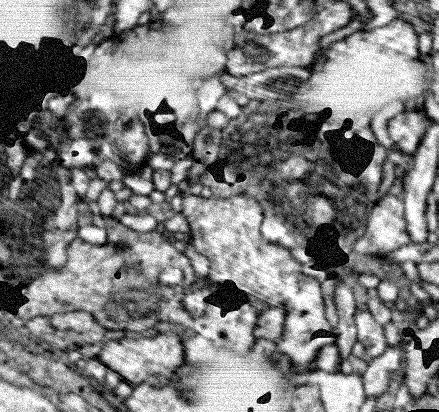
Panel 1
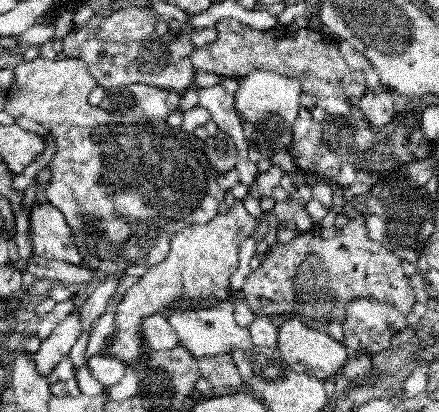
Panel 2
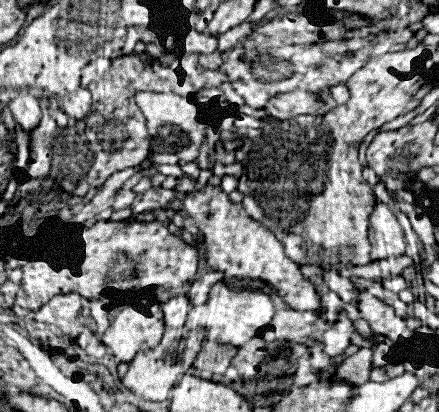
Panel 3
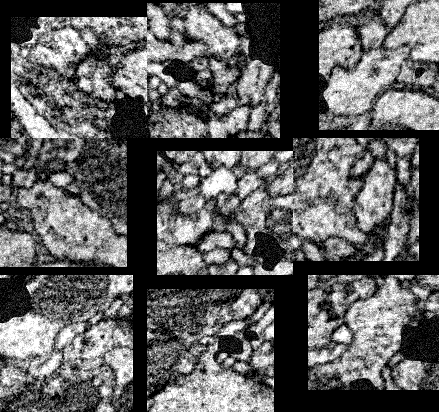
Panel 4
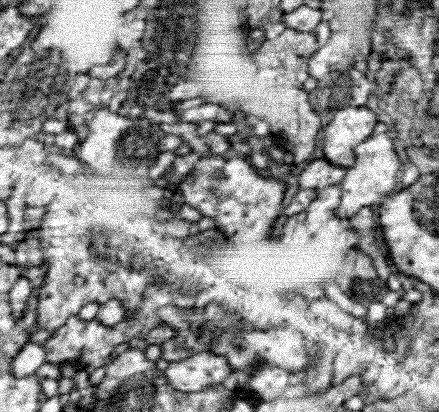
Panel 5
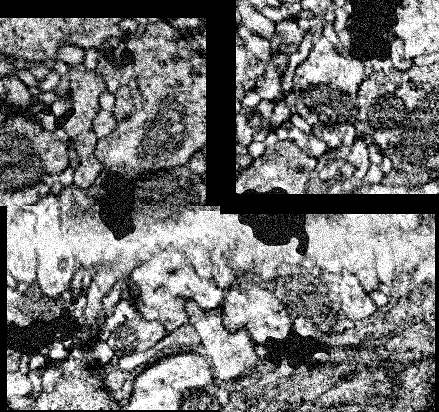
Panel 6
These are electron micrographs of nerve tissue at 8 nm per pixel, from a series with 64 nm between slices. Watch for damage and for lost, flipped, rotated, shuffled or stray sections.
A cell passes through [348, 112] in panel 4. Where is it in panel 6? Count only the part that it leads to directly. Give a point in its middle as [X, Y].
[221, 356]

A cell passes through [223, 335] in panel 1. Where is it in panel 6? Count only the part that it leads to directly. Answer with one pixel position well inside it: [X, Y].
[159, 290]

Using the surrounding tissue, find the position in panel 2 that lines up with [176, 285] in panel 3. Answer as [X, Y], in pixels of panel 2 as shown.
[264, 304]

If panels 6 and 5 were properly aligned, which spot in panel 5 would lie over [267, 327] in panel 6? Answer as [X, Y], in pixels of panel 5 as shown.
[350, 130]

